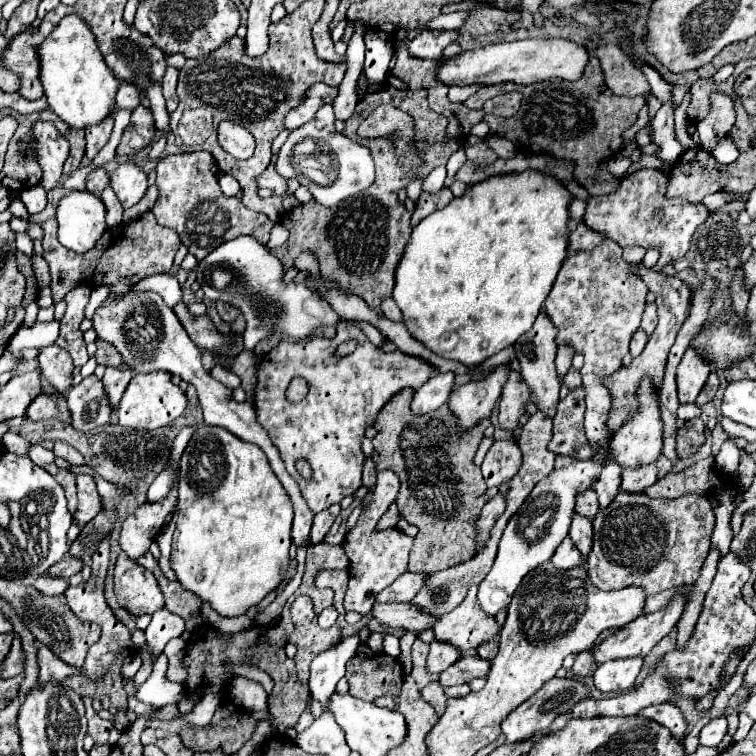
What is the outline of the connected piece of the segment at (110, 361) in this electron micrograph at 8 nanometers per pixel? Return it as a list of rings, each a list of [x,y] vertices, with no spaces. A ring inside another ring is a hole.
[[[96,340],[98,344],[98,352],[96,352],[96,362],[104,364],[104,366],[122,366],[122,356],[118,356],[118,352],[114,352],[114,348],[110,348],[110,344]]]

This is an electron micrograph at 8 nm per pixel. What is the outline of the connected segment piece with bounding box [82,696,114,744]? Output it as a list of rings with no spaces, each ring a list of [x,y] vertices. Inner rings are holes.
[[[90,696],[82,697],[85,706],[85,716],[88,721],[87,734],[94,738],[94,742],[108,742],[111,729],[114,727],[109,720],[101,719],[93,708],[93,698]]]

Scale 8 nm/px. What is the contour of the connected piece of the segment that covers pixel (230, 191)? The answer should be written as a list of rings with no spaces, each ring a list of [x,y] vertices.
[[[221,174],[218,178],[222,193],[226,197],[233,197],[241,190],[239,182],[229,174]]]

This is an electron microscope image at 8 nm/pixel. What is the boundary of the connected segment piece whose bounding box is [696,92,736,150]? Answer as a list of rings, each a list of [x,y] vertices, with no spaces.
[[[712,92],[710,94],[710,112],[704,120],[696,122],[696,130],[702,140],[702,148],[710,150],[718,142],[718,134],[728,132],[734,126],[736,120],[736,108],[734,100],[724,92]]]

